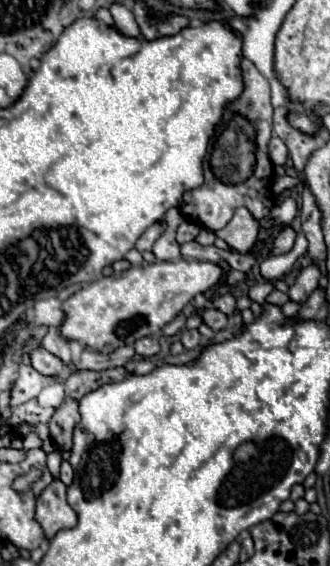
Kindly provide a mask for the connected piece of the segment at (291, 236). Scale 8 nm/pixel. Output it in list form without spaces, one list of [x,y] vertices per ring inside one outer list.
[[[284,226],[274,238],[272,238],[272,250],[270,254],[286,254],[292,250],[296,240],[296,230],[290,230],[290,226]]]

